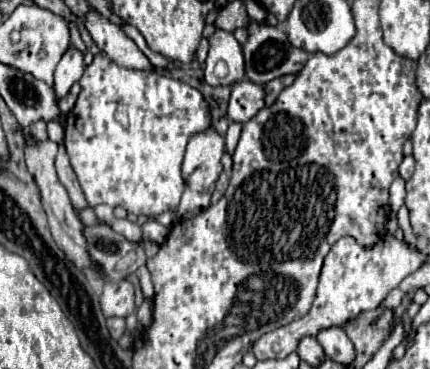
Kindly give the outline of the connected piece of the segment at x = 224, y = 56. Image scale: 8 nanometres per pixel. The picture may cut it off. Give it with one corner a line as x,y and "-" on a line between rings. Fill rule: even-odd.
216,28
216,32
210,36
210,48
208,58
204,66
204,80
210,86
232,86
244,78
244,56
242,46
234,38
232,32
-
218,60
224,60
228,64
228,76
216,78
214,66

